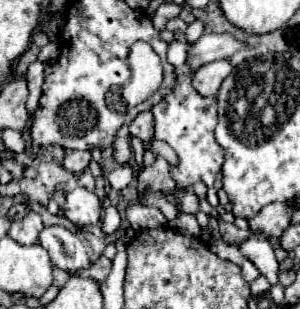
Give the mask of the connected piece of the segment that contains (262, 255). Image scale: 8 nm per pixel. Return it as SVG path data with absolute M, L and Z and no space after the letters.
M249 238L239 246L239 250L243 252L243 256L247 256L259 268L259 272L271 282L271 286L275 286L279 282L279 278L277 278L277 260L275 260L273 248L267 240Z

